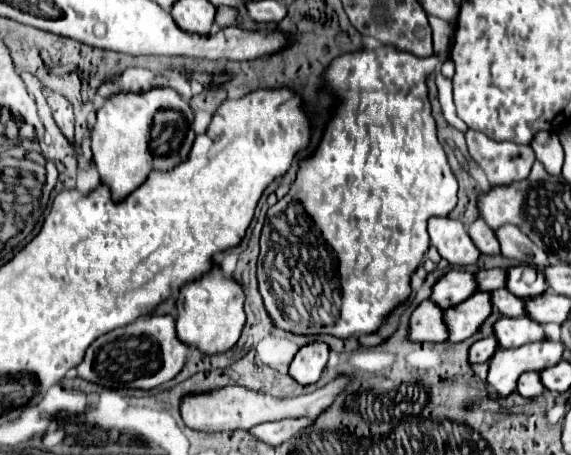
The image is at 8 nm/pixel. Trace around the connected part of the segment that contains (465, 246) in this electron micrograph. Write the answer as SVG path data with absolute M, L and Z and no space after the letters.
M432 218L428 222L428 234L432 246L440 252L444 260L448 260L448 264L452 266L476 264L480 250L476 250L462 222L450 218Z

